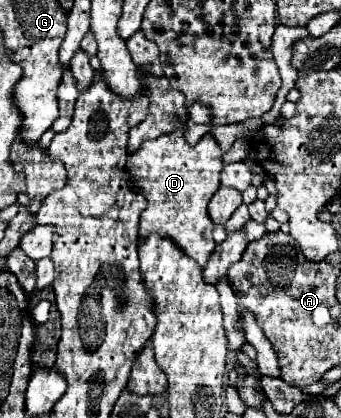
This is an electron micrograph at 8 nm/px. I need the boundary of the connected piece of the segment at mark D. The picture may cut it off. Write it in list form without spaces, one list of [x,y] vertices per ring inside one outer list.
[[[178,119],[178,127],[170,133],[164,133],[156,139],[142,141],[140,149],[128,155],[128,169],[134,181],[142,185],[148,205],[140,217],[140,239],[150,233],[160,233],[170,237],[182,247],[186,255],[196,259],[202,267],[212,255],[216,243],[212,239],[214,223],[208,215],[210,197],[220,187],[220,171],[224,167],[222,149],[212,133],[206,133],[194,147],[186,141],[186,121]]]

